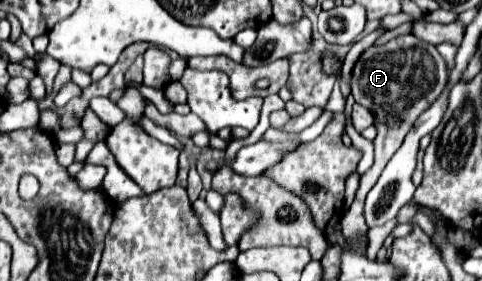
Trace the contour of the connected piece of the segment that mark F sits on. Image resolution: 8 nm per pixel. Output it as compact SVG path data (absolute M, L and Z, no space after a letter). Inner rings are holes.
M399 35L385 45L371 45L361 53L357 59L353 71L351 71L351 95L355 103L365 105L373 115L375 115L375 127L377 127L377 137L375 137L375 163L373 167L361 177L361 185L357 189L355 201L347 209L347 213L341 219L343 233L349 235L349 241L353 241L357 235L367 233L369 227L365 225L363 217L363 203L377 183L383 167L387 161L393 157L393 153L401 147L405 135L413 127L415 119L441 95L443 87L447 81L447 69L443 57L437 53L435 45L425 43L417 39L415 35Z

